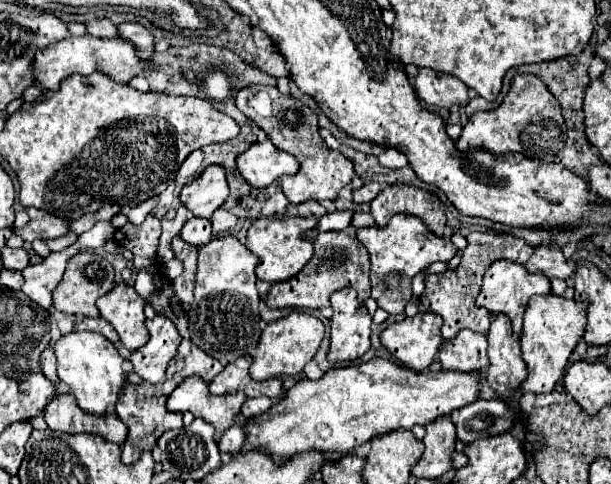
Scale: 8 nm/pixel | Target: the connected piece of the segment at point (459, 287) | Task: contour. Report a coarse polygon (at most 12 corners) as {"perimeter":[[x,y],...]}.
{"perimeter":[[469,233],[459,267],[427,275],[421,311],[443,317],[443,339],[487,333],[475,305],[493,261],[517,261],[513,235]]}

